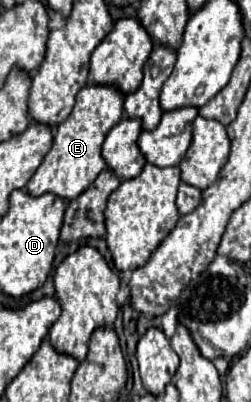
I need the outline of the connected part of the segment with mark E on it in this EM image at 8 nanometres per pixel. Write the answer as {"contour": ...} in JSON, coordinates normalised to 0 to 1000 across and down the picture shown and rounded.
{"contour":[[[347,214],[347,219],[315,224],[307,254],[291,264],[291,279],[275,284],[275,294],[251,308],[235,308],[219,318],[219,328],[211,328],[211,368],[187,378],[187,388],[163,403],[163,413],[147,418],[131,443],[116,448],[108,478],[124,488],[163,488],[163,483],[203,478],[203,483],[219,483],[219,488],[235,488],[235,493],[251,493],[267,502],[307,493],[315,483],[331,483],[378,453],[394,428],[418,418],[418,398],[402,388],[402,358],[410,358],[426,328],[458,308],[474,308],[482,294],[490,294],[490,234],[474,224],[458,224],[450,214]]]}

